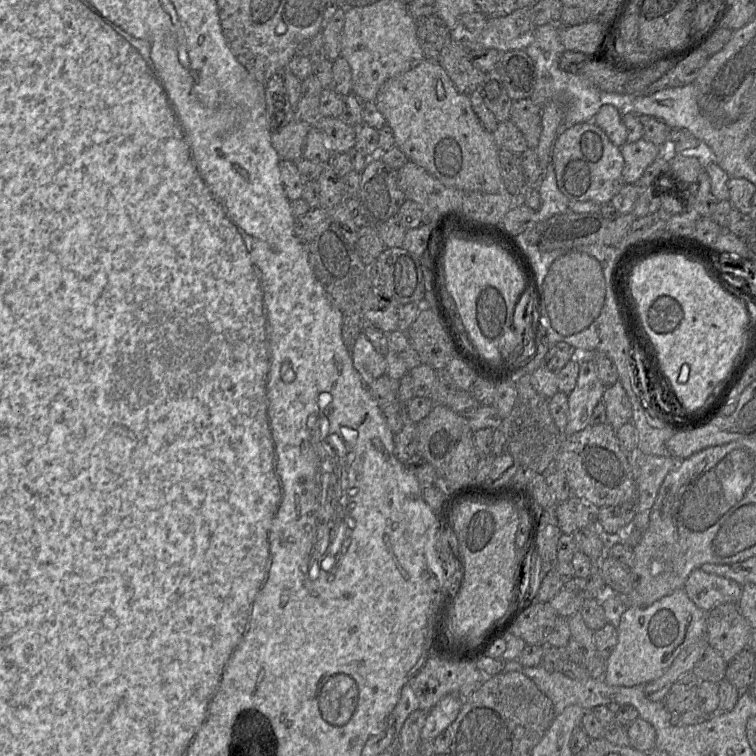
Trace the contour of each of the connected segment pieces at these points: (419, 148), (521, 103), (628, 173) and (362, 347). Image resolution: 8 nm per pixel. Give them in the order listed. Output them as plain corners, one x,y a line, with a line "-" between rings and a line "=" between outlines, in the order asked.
424,59
413,69
390,78
378,91
375,103
393,130
395,145
441,183
464,192
503,191
494,135
481,124
470,96
456,88
440,62
=
530,98
513,101
510,120
522,132
528,144
528,148
535,149
541,134
541,106
537,106
=
644,138
625,143
620,150
624,159
622,176
626,185
636,184
647,167
664,152
663,148
=
360,333
351,348
352,362
364,383
368,386
386,374
385,357
379,354
368,338

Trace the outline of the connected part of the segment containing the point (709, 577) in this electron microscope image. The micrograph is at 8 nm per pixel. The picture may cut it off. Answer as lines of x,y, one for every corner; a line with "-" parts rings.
698,568
690,573
683,589
699,609
708,613
720,604
737,604
741,597
742,586
733,580

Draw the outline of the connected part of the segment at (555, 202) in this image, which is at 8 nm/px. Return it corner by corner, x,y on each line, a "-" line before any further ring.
552,158
538,184
538,192
541,197
541,206
536,211
536,223
569,211
569,201
557,186

